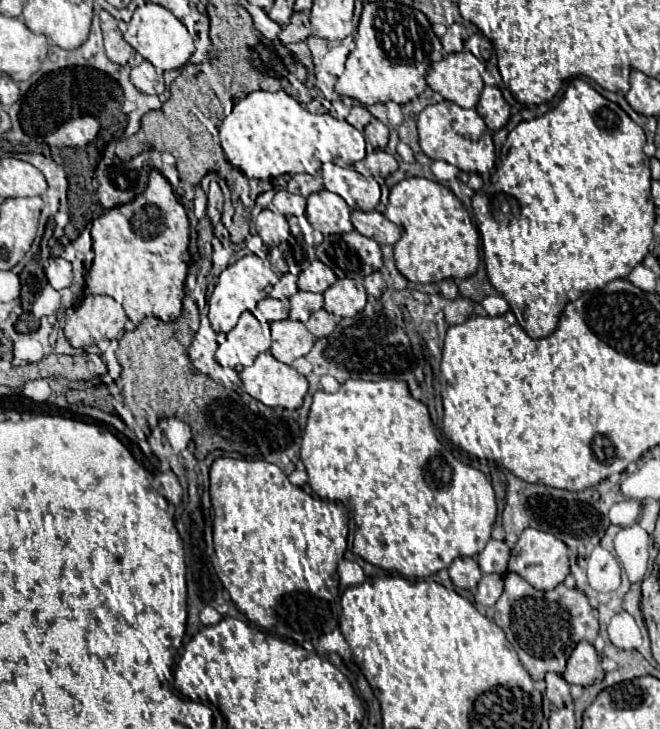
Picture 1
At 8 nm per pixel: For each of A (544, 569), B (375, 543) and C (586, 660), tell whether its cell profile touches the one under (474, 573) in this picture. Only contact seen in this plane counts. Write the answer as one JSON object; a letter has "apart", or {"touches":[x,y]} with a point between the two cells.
{"A":"apart","B":{"touches":[460,556]},"C":"apart"}

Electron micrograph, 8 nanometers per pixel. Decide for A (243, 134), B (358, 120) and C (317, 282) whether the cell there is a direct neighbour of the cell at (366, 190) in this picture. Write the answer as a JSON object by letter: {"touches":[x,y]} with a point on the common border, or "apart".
{"A":{"touches":[339,165]},"B":"apart","C":"apart"}

